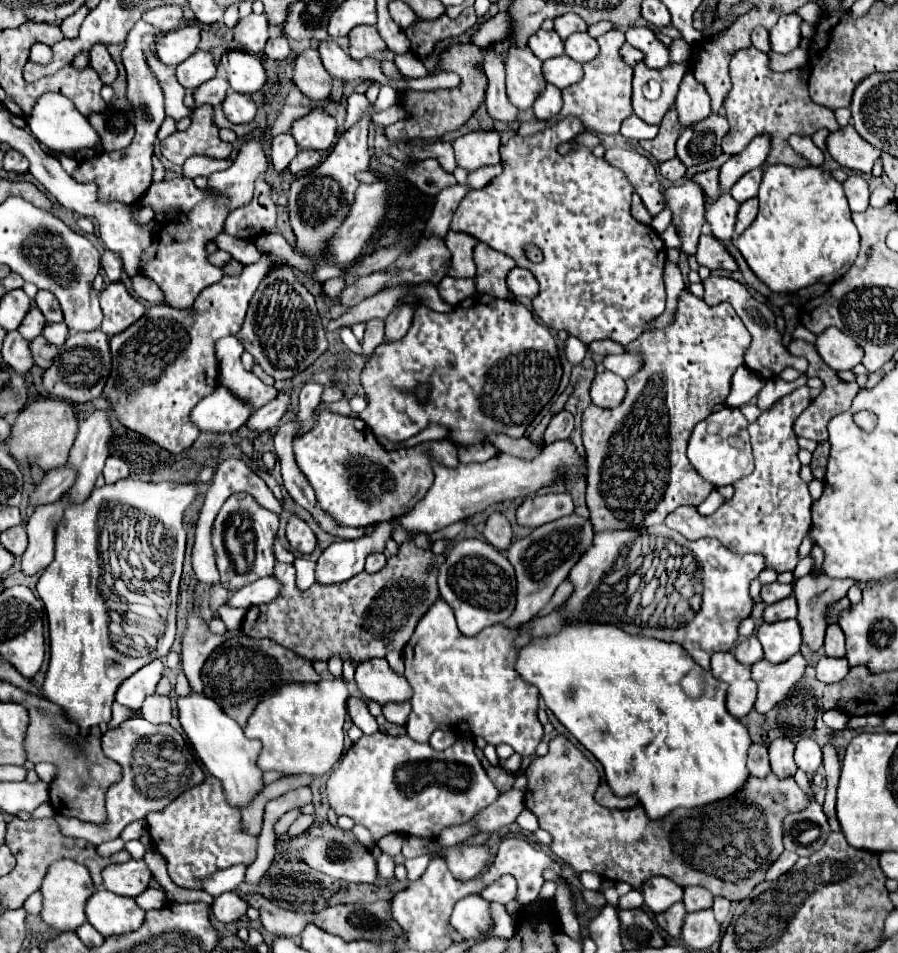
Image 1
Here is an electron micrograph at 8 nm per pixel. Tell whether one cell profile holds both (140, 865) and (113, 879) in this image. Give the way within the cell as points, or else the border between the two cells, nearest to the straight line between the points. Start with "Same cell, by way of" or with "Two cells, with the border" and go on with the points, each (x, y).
Same cell, by way of (116, 874)

